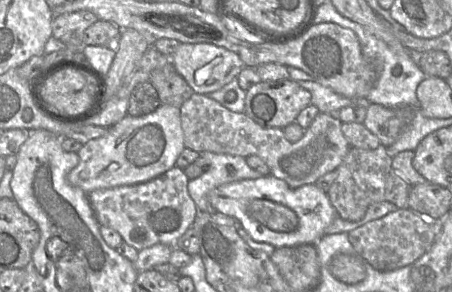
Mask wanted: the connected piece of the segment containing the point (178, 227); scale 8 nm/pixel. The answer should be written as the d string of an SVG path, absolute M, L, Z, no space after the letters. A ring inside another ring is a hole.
M174 166L160 176L139 184L97 189L87 194L98 224L117 231L123 242L138 252L144 248L161 243L173 248L177 240L191 227L197 216L197 207L188 193L188 181L183 169Z

